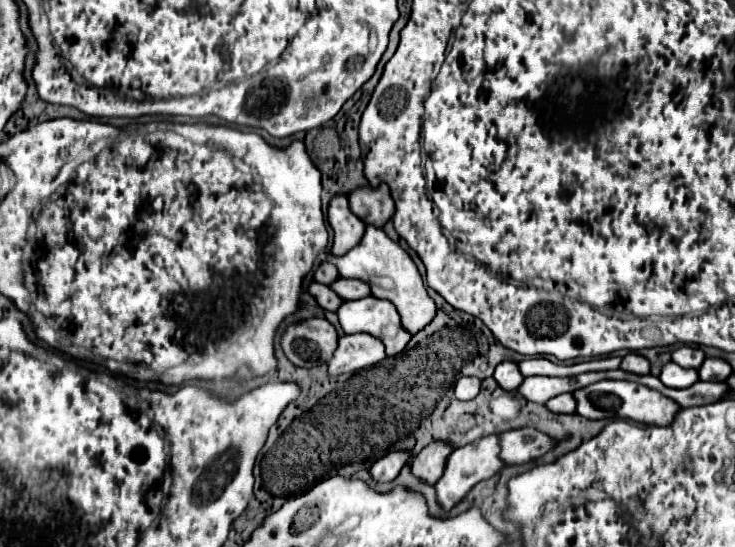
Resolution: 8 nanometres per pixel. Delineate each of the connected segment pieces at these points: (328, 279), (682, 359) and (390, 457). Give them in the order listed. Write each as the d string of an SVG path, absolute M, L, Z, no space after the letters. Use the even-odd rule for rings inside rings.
M331 262L321 264L315 272L315 282L319 282L319 284L333 284L337 278L339 278L339 270Z
M681 346L673 352L673 360L683 368L699 368L705 360L705 352L695 346Z
M397 450L397 452L389 452L387 456L383 456L381 460L377 460L371 468L371 476L377 482L391 482L399 476L401 468L411 460L411 452L409 450Z

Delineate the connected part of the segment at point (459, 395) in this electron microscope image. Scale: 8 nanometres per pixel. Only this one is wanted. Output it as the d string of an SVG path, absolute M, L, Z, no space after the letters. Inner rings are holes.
M459 378L457 386L455 386L455 398L457 400L471 400L479 394L481 388L481 380L479 378Z

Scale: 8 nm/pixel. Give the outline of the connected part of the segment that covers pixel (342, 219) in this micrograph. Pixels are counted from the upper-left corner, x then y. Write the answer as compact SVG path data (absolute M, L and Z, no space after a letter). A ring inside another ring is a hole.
M339 194L331 200L327 220L335 232L333 248L331 248L333 256L343 256L351 248L355 248L355 244L361 242L361 238L365 234L365 222L355 218L355 214L351 214L349 202L345 196Z

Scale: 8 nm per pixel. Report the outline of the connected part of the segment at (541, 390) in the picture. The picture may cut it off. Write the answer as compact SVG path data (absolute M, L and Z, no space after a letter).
M529 376L523 380L523 384L517 388L523 398L531 402L545 404L549 398L563 394L563 392L575 392L579 388L575 378L543 378L543 376Z

